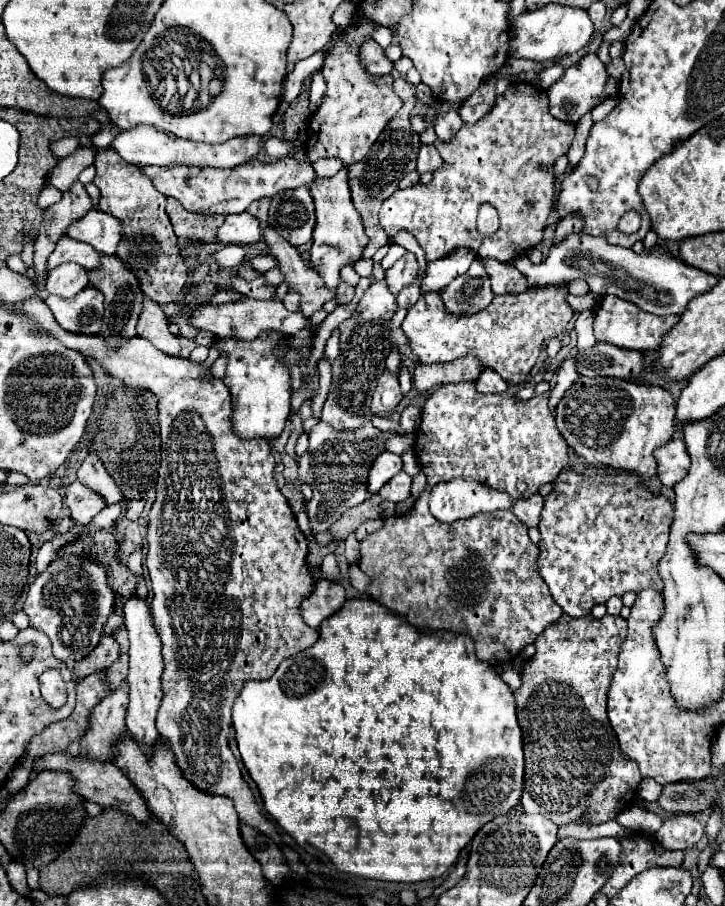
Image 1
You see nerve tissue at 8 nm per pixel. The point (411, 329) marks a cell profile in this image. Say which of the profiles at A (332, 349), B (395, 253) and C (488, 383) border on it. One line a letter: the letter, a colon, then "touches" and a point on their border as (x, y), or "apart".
A: apart
B: apart
C: touches (498, 374)

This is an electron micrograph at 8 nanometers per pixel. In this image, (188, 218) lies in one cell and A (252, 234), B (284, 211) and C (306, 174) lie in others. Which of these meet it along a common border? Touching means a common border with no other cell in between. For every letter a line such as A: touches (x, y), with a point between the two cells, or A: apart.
A: touches (218, 227)
B: apart
C: touches (191, 210)

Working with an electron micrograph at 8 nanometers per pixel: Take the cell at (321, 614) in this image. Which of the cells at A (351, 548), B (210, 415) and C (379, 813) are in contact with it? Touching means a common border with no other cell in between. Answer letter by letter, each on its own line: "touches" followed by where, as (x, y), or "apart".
A: apart
B: touches (300, 608)
C: touches (332, 614)

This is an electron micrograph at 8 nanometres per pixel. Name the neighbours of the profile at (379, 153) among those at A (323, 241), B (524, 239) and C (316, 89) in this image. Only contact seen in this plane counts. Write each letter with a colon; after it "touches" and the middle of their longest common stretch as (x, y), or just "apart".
A: touches (357, 211)
B: touches (378, 217)
C: apart

